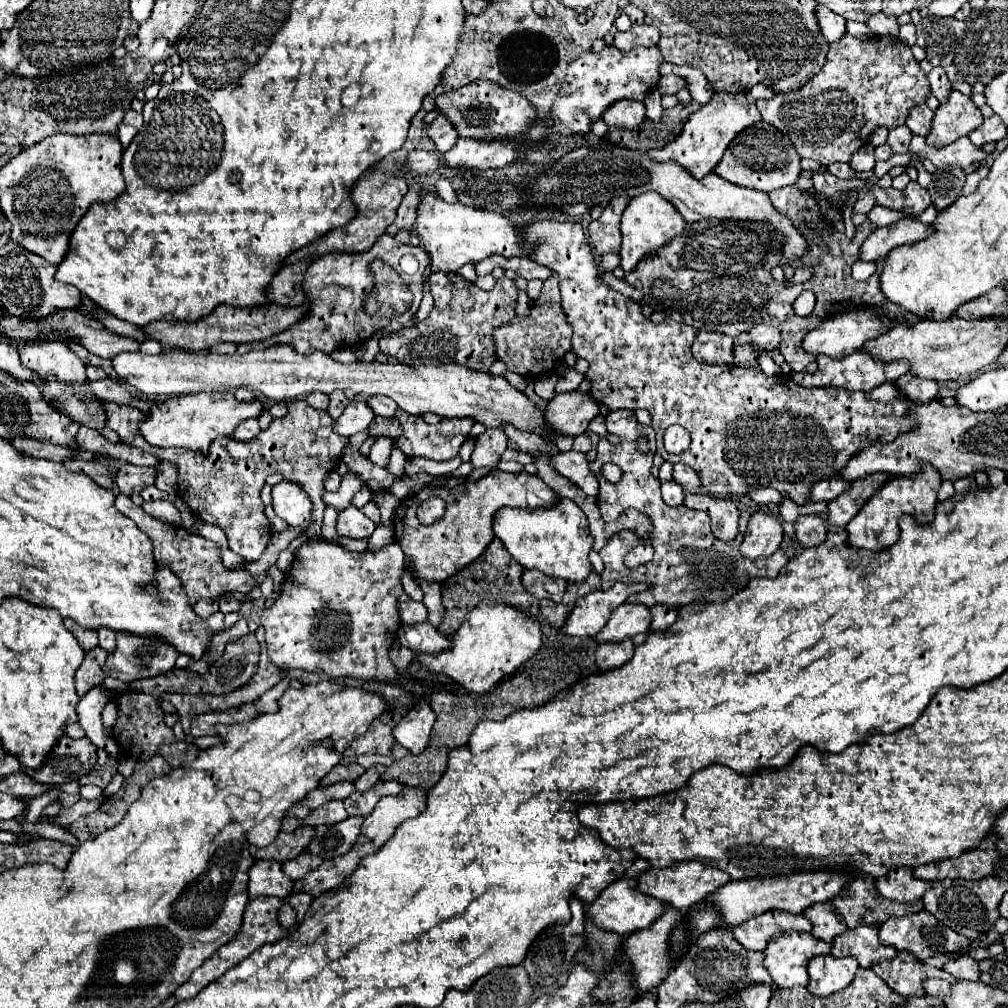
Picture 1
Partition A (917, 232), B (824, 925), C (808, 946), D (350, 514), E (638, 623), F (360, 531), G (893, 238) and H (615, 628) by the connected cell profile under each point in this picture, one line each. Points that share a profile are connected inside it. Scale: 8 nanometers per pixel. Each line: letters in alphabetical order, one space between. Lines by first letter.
A G
B
C
D F
E H

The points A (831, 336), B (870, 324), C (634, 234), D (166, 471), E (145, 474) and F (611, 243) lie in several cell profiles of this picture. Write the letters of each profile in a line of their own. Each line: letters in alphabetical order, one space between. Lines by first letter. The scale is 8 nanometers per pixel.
A B
C
D
E
F

